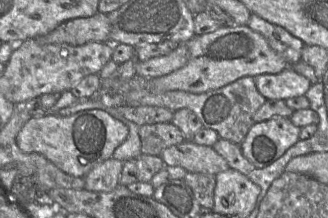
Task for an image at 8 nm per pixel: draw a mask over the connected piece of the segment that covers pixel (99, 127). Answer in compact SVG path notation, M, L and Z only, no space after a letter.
M83 110L70 116L60 116L49 111L44 116L30 118L19 131L16 142L23 152L41 154L63 172L84 178L94 166L112 158L115 149L126 140L128 135L128 127L103 110Z

